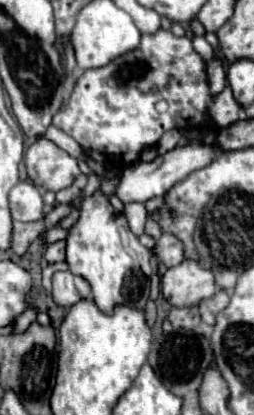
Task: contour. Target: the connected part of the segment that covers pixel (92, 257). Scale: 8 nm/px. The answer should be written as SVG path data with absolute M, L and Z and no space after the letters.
M118 179L102 181L100 189L82 201L80 217L68 229L66 237L66 263L72 273L82 275L90 283L94 303L104 313L112 313L116 303L144 307L150 297L150 253L140 245L138 237L132 235L126 217L108 203L108 195L114 193L116 185Z

